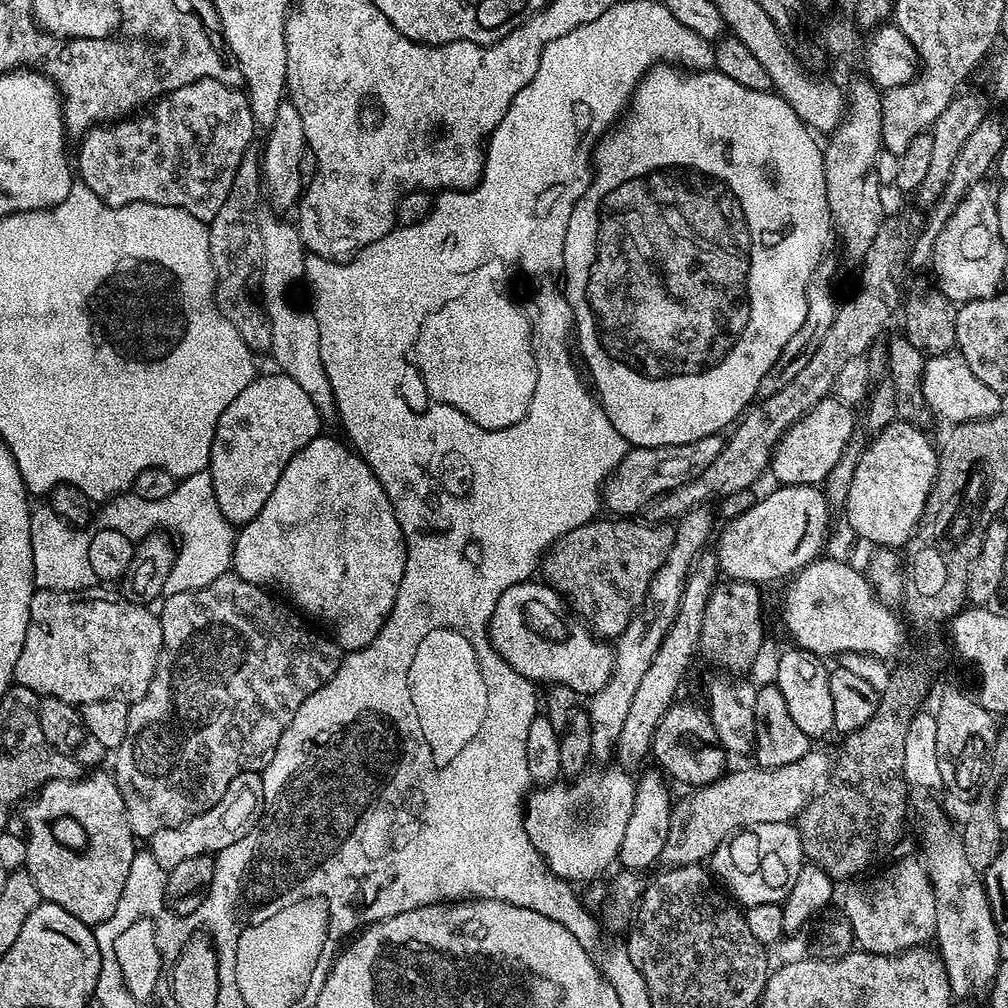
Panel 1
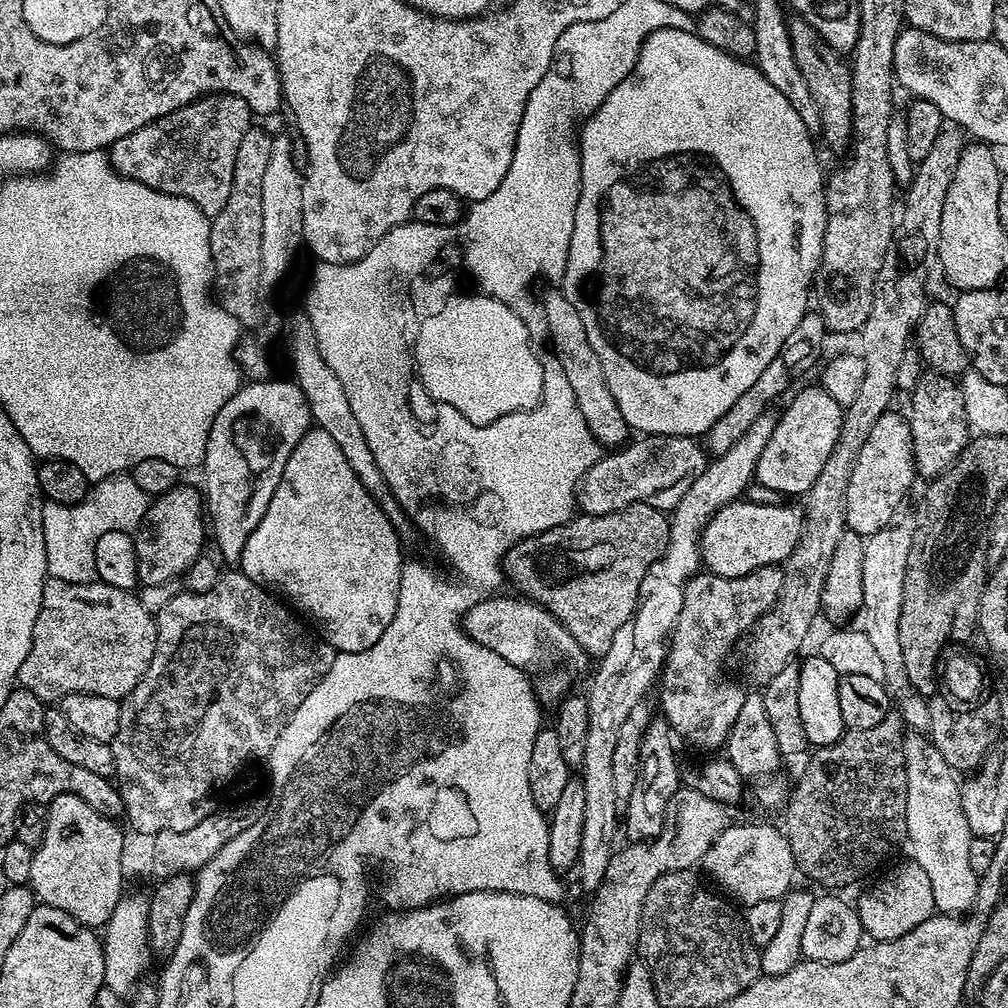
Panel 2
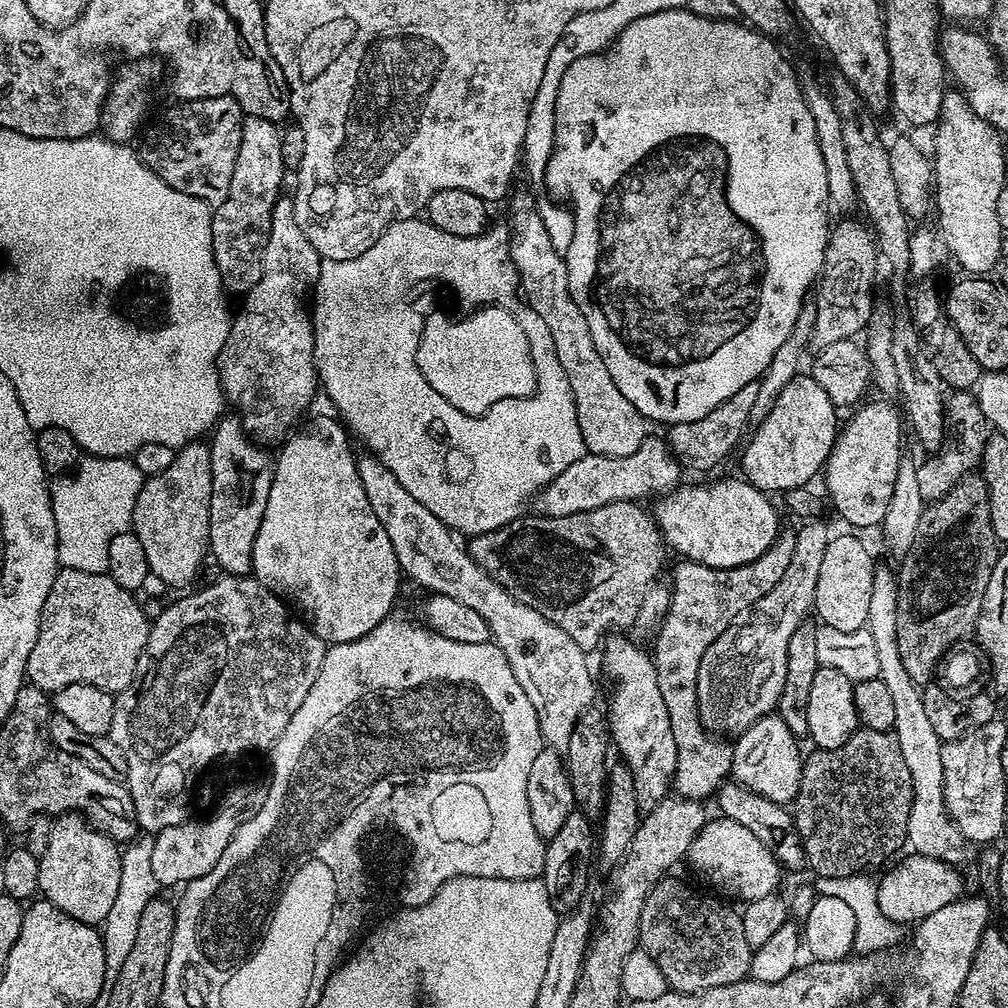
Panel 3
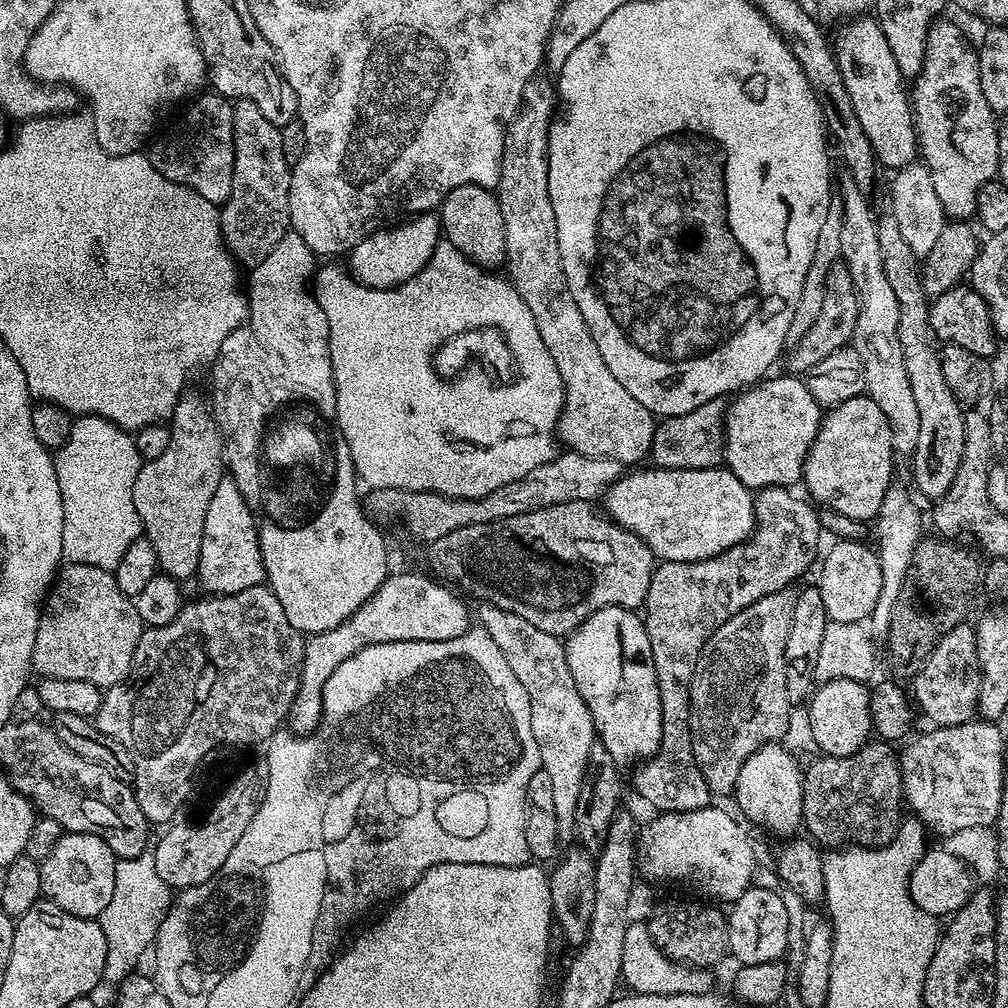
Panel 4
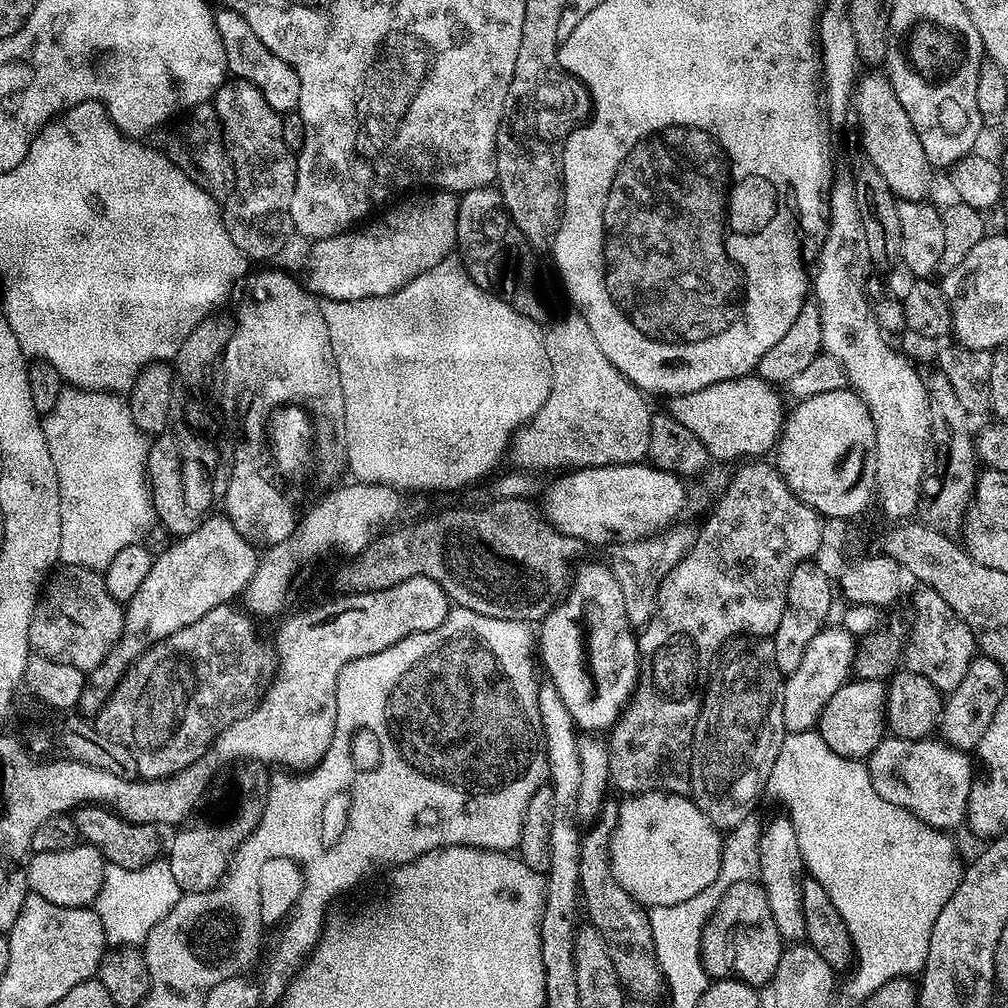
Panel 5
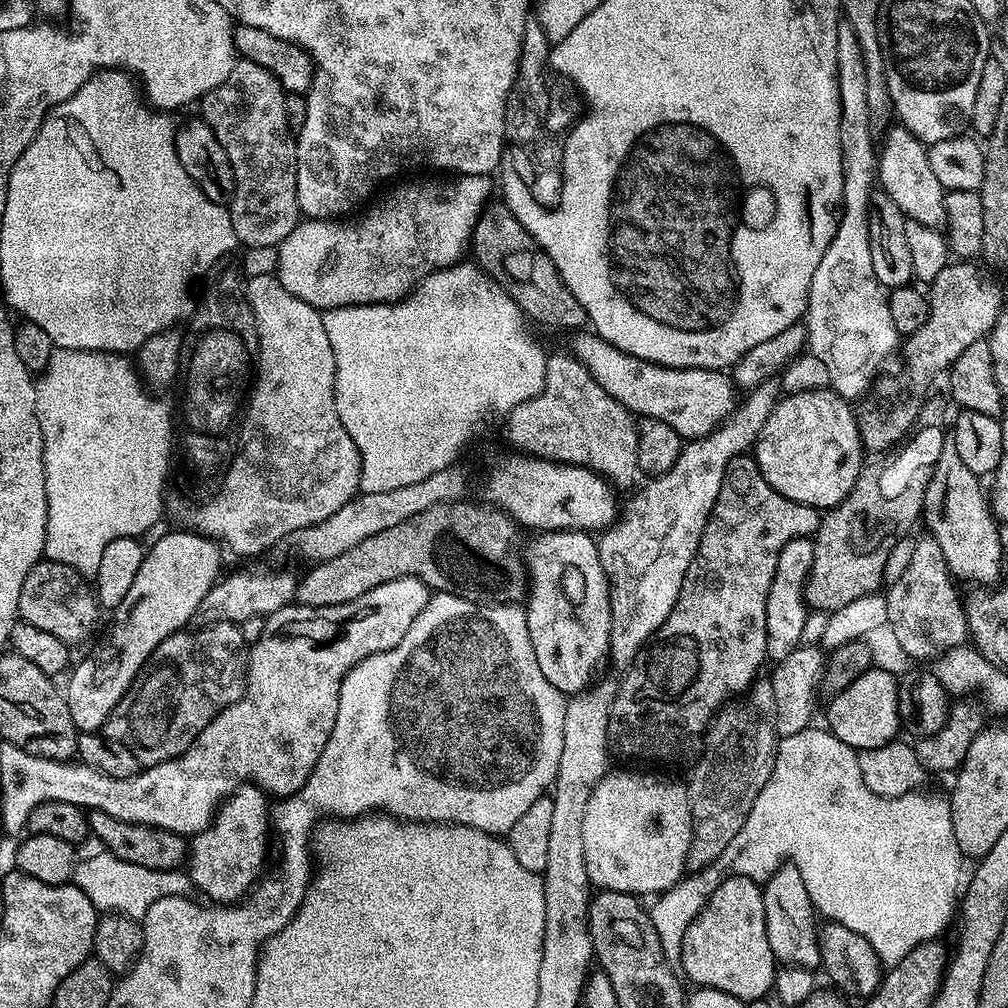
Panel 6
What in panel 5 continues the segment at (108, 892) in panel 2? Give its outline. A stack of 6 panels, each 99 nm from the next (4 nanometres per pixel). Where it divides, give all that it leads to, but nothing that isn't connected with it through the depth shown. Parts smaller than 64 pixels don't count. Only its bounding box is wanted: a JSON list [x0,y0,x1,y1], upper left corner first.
[27,842,104,908]

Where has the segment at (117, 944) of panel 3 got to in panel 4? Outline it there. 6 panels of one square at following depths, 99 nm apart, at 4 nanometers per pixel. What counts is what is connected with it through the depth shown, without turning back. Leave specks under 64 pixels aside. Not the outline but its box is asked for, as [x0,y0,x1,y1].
[98,857,172,986]

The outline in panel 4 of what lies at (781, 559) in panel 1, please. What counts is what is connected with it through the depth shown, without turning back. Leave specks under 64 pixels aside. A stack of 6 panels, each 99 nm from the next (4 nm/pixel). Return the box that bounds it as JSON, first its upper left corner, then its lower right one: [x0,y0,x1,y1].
[603,466,756,562]

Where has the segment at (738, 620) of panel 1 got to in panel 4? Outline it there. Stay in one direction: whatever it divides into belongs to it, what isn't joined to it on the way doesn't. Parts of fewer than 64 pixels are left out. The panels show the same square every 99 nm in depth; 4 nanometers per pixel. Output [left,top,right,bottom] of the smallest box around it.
[632,488,822,812]

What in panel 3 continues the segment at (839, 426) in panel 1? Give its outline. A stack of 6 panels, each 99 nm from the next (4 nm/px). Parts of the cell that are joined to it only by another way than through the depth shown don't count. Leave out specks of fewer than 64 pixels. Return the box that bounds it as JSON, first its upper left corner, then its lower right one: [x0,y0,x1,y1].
[740,374,838,494]

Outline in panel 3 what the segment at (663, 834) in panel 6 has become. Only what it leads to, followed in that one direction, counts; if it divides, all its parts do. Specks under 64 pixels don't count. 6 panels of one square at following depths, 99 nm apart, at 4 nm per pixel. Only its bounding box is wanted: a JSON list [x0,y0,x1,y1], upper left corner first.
[686,819,782,902]

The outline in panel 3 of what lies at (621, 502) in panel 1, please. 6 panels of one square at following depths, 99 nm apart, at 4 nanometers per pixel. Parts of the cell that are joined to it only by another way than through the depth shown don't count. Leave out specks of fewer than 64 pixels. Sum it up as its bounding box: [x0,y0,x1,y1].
[534,434,682,518]

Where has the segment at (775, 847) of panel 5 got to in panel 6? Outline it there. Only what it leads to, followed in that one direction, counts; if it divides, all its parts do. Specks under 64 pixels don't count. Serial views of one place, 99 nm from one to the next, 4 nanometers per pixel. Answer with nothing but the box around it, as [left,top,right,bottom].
[763,863,821,970]

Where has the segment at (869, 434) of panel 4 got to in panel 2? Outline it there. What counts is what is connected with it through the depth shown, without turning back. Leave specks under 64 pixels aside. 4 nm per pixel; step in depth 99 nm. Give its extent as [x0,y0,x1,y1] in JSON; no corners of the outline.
[846,410,918,538]

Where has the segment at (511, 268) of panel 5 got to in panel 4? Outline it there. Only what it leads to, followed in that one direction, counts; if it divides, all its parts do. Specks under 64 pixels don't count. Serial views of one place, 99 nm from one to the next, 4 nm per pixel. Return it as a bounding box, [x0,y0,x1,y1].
[438,184,505,268]

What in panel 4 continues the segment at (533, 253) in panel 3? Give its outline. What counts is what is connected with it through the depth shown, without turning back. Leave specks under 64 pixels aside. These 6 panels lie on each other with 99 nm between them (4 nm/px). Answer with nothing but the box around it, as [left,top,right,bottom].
[498,74,657,466]

